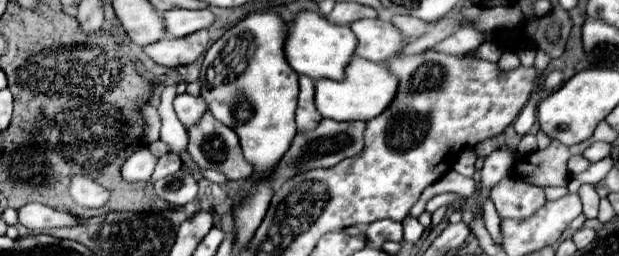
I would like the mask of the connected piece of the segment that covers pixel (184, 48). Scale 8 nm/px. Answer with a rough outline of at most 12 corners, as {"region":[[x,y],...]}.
{"region":[[208,31],[160,39],[144,53],[162,67],[194,63],[208,49]]}

